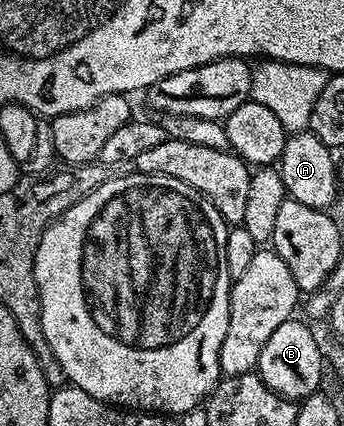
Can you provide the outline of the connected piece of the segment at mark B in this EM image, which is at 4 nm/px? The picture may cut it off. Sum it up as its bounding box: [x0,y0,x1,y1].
[256,319,323,403]

